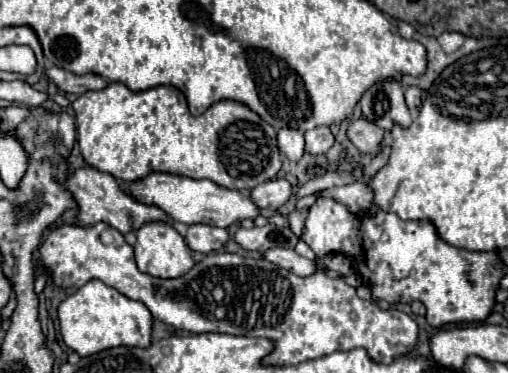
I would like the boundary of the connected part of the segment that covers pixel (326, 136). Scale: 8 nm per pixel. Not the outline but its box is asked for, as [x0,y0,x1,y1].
[304,125,334,155]

